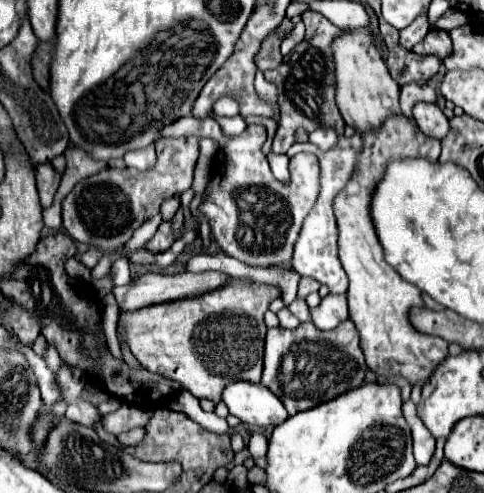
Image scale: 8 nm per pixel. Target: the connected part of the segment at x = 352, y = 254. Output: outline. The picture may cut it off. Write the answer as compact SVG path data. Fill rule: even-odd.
M405 115L389 117L379 133L363 135L363 151L359 155L357 171L347 183L347 187L333 201L339 225L339 259L349 277L349 289L347 289L349 313L351 321L359 331L365 361L373 373L385 377L399 375L405 377L409 385L423 385L433 375L433 371L449 355L447 351L449 343L435 335L423 335L411 325L409 321L411 307L425 307L421 291L409 281L405 281L385 261L381 243L377 241L377 233L369 217L369 201L389 161L401 157L423 157L429 161L437 161L439 153L441 143L423 133L417 133Z

